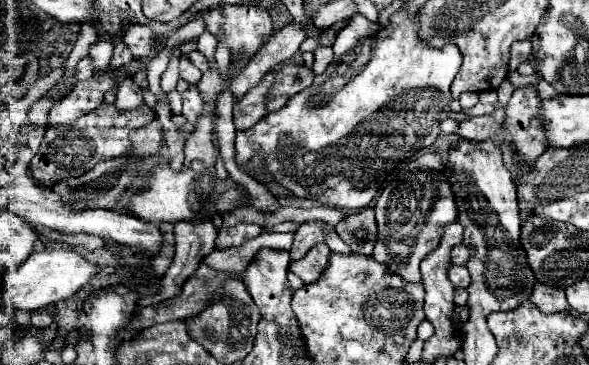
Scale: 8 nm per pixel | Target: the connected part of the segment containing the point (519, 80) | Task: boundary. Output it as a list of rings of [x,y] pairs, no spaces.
[[[514,71],[509,77],[508,80],[514,86],[515,89],[518,87],[527,87],[528,85],[532,85],[536,87],[538,82],[540,81],[540,77],[533,74],[530,76],[525,76],[519,74],[517,71]]]

